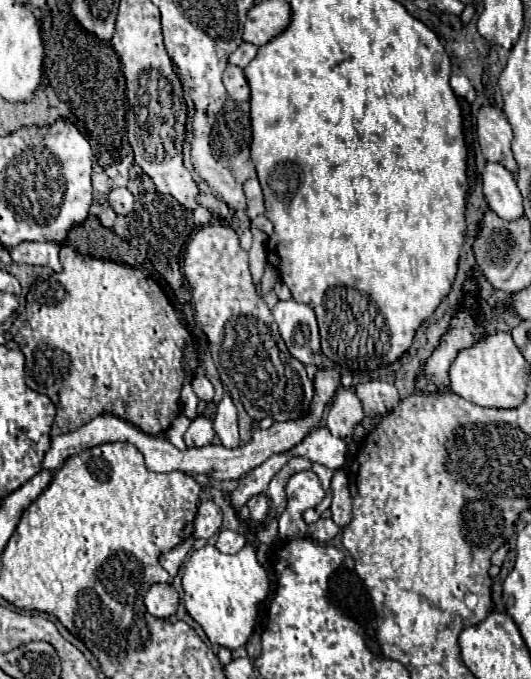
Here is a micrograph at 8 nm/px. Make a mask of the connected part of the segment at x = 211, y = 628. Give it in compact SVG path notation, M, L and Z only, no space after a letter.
M205 545L189 555L183 571L183 591L187 613L203 627L211 643L227 649L243 647L257 623L259 605L267 599L267 571L255 559L255 545L245 545L239 553L225 555L213 545Z

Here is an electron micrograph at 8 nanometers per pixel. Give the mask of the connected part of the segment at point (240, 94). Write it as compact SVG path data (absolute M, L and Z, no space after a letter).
M227 65L223 73L223 85L231 99L235 101L249 101L249 83L245 79L245 73L237 65Z

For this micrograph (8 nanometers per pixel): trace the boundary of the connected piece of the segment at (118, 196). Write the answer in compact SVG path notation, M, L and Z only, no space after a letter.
M113 189L109 195L109 205L113 207L115 213L127 213L131 211L131 203L135 201L133 193L129 189Z

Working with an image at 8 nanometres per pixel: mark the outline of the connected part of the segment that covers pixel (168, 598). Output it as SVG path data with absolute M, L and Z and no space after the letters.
M157 583L153 585L147 595L145 595L145 605L147 605L147 611L153 615L153 617L161 617L161 619L167 619L171 615L177 613L177 607L179 607L179 593L173 585L169 583Z

